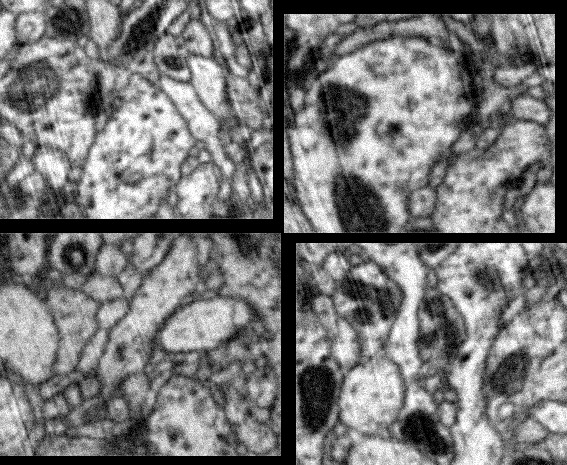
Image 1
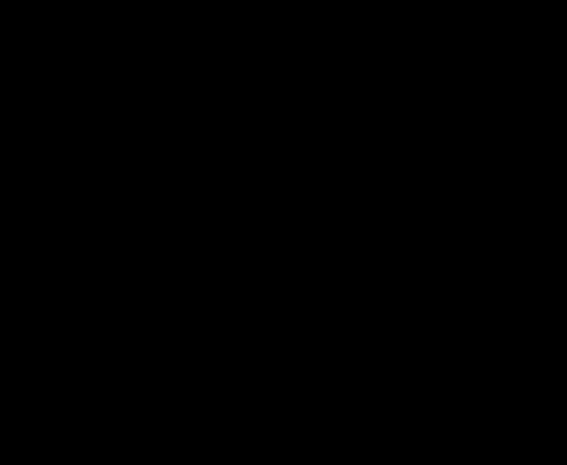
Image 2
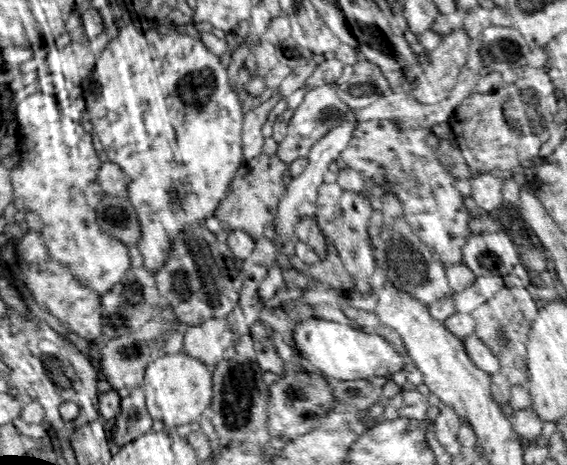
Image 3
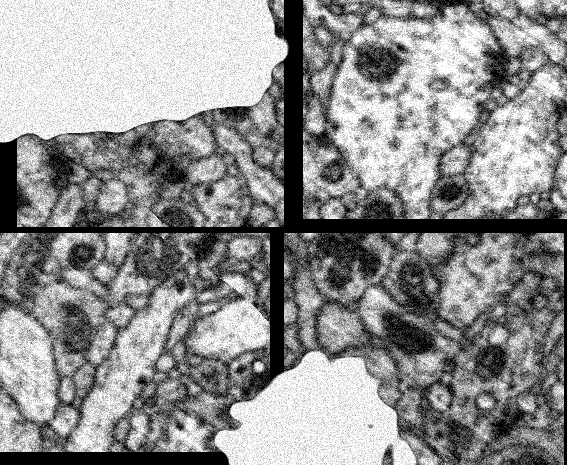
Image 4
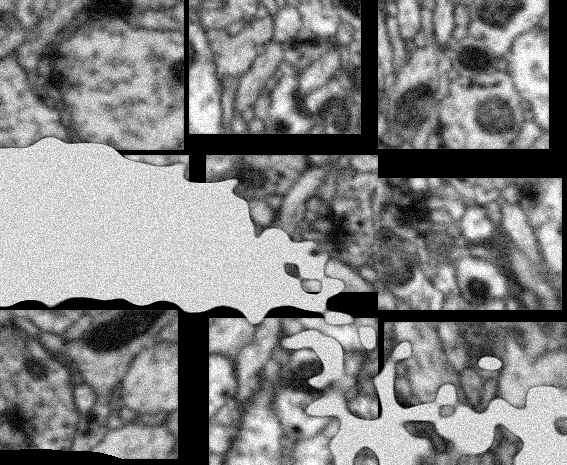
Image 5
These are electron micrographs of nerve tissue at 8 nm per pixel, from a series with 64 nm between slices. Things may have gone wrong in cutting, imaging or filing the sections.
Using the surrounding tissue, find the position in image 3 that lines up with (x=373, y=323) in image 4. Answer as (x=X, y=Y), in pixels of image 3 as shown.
(x=166, y=336)

